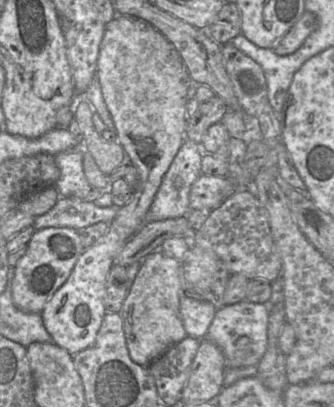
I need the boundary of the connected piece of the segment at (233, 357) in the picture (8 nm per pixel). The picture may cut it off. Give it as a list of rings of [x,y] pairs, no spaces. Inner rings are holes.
[[[243,300],[225,305],[217,310],[204,339],[214,342],[223,352],[226,368],[257,366],[267,349],[269,306],[266,303],[253,303]],[[241,336],[250,338],[249,350],[238,350],[236,342]]]

